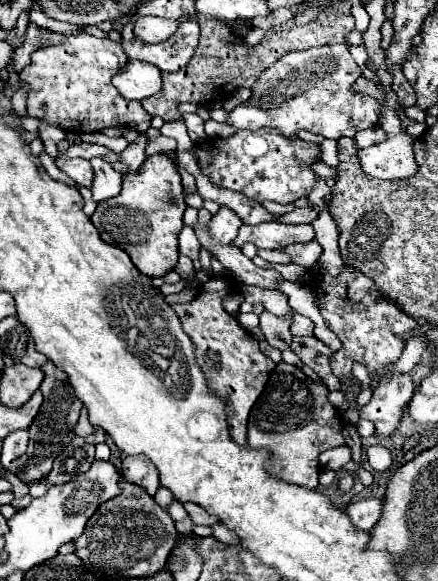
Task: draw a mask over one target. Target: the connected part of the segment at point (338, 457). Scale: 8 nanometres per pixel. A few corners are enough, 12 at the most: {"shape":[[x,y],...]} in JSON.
{"shape":[[351,448],[325,450],[319,456],[323,468],[341,470],[351,462]]}

